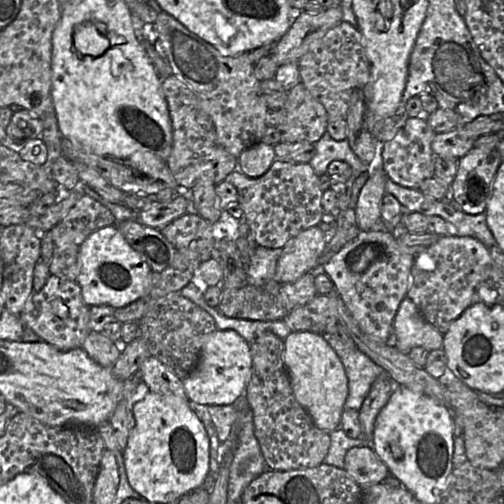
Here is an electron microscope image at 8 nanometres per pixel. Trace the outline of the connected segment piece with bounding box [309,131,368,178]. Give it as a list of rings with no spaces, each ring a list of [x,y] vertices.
[[[326,131],[315,144],[315,154],[309,161],[317,176],[327,173],[329,164],[334,160],[342,160],[352,168],[351,177],[356,178],[368,171],[368,166],[357,157],[347,139],[335,140]]]

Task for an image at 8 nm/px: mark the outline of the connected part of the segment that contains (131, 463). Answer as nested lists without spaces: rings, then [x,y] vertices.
[[[148,392],[141,400],[132,404],[135,425],[128,443],[122,451],[130,486],[152,503],[178,501],[193,490],[204,487],[211,492],[214,480],[209,474],[210,442],[207,432],[189,404],[173,395]]]

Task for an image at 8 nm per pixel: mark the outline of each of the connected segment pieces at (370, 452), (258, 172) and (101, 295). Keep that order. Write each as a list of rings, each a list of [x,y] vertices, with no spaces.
[[[369,445],[353,447],[347,452],[345,470],[363,488],[382,483],[391,475],[386,464]]]
[[[259,141],[241,152],[239,169],[248,177],[258,178],[269,170],[275,159],[273,145]]]
[[[116,225],[93,231],[79,249],[77,283],[87,306],[124,308],[143,297],[150,288],[152,270],[143,257],[125,240]]]

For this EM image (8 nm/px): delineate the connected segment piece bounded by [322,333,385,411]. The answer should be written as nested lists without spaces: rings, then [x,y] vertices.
[[[331,333],[322,335],[339,356],[348,378],[345,409],[359,411],[373,382],[385,371],[358,348],[347,348]]]

